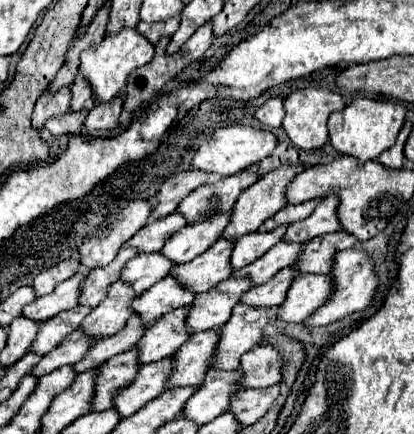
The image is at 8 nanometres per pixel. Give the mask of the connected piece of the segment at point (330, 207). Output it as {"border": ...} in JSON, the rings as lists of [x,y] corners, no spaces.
{"border":[[[337,196],[323,198],[311,216],[307,216],[305,220],[295,222],[287,228],[283,240],[307,242],[315,236],[323,236],[323,234],[331,234],[331,232],[341,230],[339,222],[337,222],[337,202],[339,202]]]}

